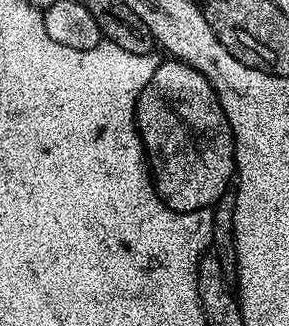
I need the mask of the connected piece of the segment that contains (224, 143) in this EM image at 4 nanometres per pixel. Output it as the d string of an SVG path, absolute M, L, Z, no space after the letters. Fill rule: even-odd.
M163 60L144 91L140 91L134 108L134 120L138 134L142 136L150 175L154 178L154 191L172 211L191 213L197 209L210 209L231 188L236 177L232 127L220 107L214 88L204 75L200 75L200 71L182 61Z

